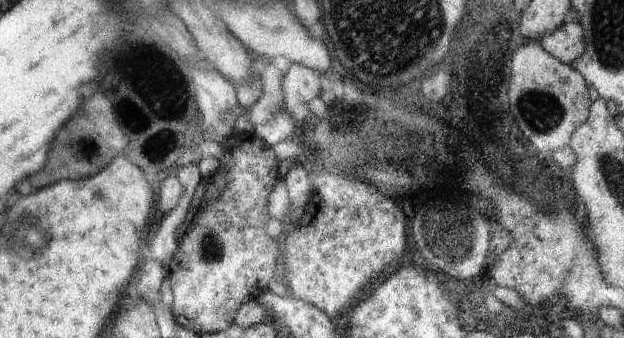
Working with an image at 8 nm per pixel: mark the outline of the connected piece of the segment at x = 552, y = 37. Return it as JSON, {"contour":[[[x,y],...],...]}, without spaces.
{"contour":[[[561,23],[555,30],[543,34],[537,42],[560,63],[571,64],[582,55],[582,28],[576,23]]]}

